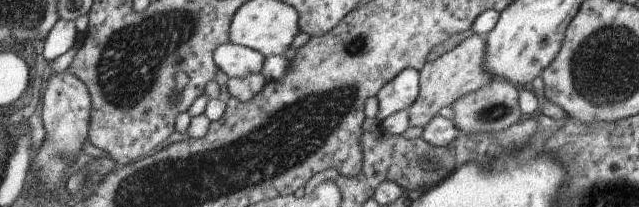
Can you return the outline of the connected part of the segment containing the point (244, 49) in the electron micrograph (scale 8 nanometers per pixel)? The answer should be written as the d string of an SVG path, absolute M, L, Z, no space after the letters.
M232 41L222 44L215 51L218 67L231 78L248 78L252 74L260 74L267 58L258 50Z

